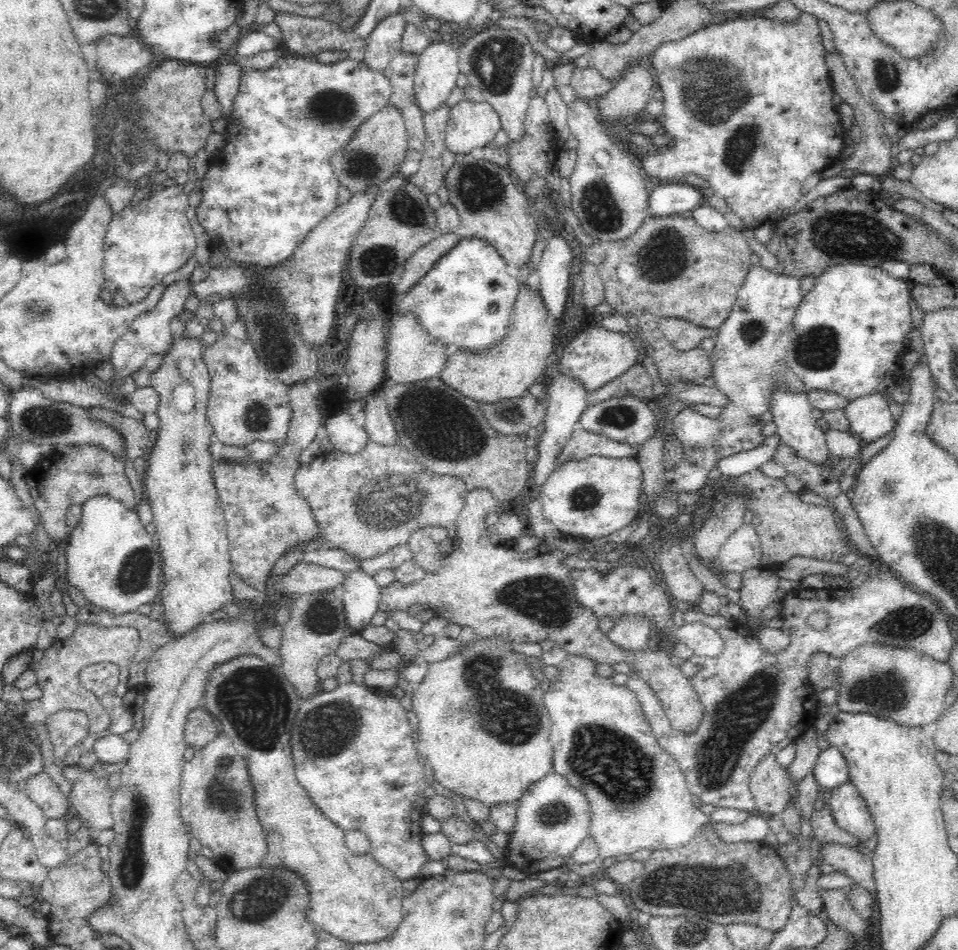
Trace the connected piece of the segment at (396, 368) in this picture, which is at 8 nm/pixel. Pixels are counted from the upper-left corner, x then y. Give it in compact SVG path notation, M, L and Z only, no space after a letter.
M394 310L390 318L390 328L387 333L387 356L385 361L385 377L398 384L412 384L441 377L447 362L448 347L440 341L432 343L426 329L422 329L414 313L403 313Z

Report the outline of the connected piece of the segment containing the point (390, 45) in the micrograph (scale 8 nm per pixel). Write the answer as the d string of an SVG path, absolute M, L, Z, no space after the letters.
M399 12L386 16L365 39L366 45L359 52L359 59L364 61L370 70L383 72L392 57L401 50L406 23Z

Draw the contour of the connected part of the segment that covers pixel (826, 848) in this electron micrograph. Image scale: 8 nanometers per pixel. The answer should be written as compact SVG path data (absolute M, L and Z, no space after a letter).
M822 844L820 850L821 866L826 870L842 872L854 879L858 885L870 892L875 892L873 859L861 854L857 849L842 844Z

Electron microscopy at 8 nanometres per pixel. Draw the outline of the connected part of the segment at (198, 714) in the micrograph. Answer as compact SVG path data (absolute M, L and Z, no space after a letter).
M194 708L188 712L183 738L187 746L198 750L216 738L219 733L221 733L219 721L205 708Z

